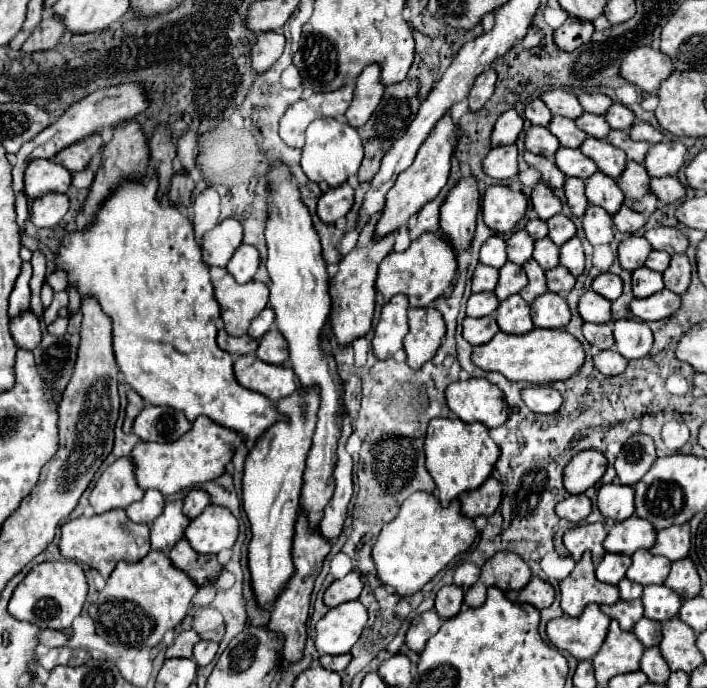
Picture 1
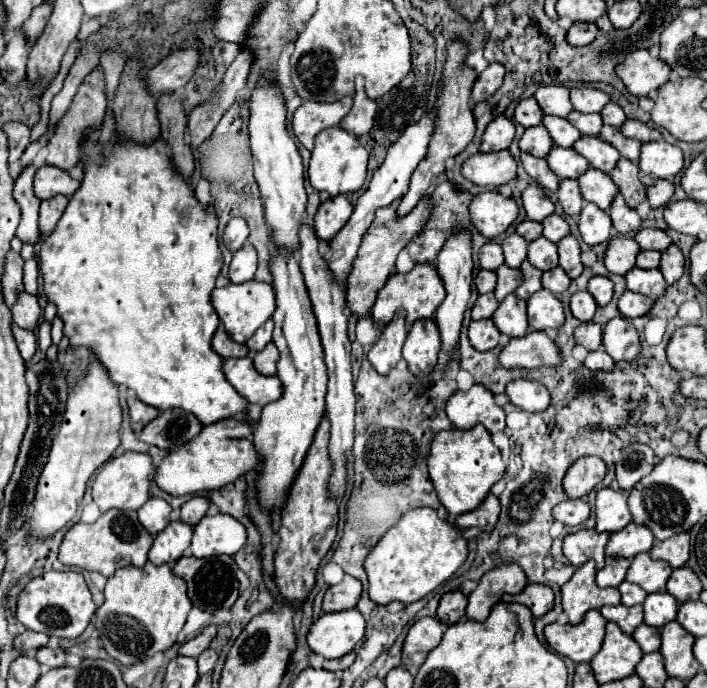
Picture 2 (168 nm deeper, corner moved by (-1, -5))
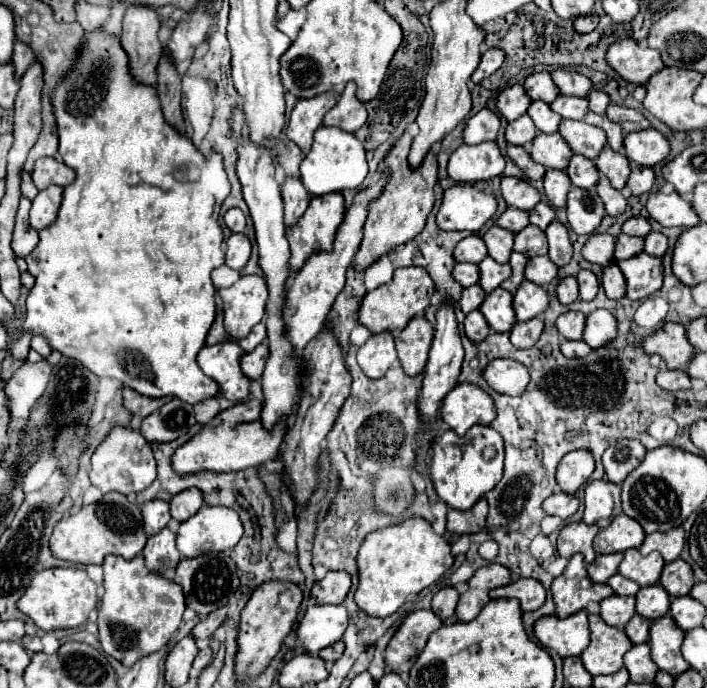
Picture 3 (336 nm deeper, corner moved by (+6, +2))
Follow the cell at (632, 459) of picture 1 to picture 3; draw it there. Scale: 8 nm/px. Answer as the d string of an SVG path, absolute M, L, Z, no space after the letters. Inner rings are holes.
M620 439L610 445L602 455L602 465L606 471L606 479L620 485L630 471L634 471L646 455L646 449L636 439Z

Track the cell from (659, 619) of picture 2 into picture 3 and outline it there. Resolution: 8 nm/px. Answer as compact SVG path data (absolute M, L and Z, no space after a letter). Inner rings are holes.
M660 585L640 587L636 595L636 613L646 619L658 619L668 613L670 595Z

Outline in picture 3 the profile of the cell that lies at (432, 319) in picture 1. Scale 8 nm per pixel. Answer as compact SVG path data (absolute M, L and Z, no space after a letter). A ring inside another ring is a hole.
M414 317L398 335L396 335L396 351L402 363L402 369L408 375L420 375L428 361L428 351L432 343L432 325L426 317Z

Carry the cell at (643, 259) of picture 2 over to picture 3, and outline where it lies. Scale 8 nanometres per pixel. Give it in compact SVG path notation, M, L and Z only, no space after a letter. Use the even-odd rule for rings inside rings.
M620 233L616 237L616 247L614 247L614 261L622 261L626 257L638 255L642 251L642 237L632 237L626 233Z

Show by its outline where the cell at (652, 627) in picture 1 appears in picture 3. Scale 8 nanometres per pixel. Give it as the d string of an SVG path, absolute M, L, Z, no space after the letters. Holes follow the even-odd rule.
M634 615L624 631L630 637L630 641L634 645L638 645L638 643L646 643L648 641L648 629L650 629L650 621L640 617L640 615Z

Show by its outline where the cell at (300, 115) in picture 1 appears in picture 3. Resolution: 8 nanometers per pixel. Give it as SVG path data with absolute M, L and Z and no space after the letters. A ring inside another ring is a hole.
M322 93L314 99L298 99L286 125L286 137L304 153L310 151L312 135L322 125L322 117L336 105L334 93Z

